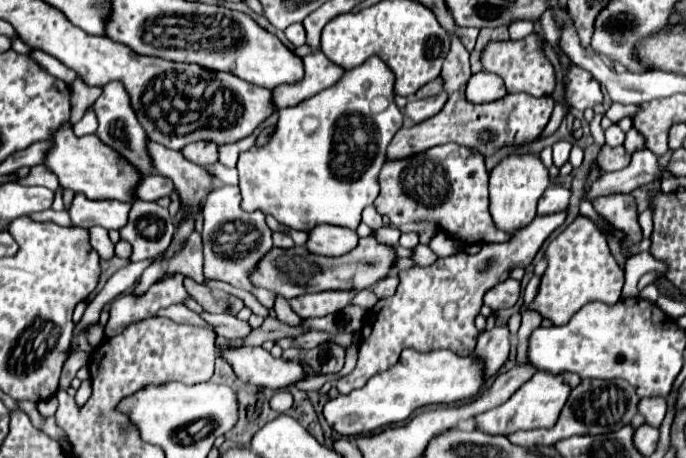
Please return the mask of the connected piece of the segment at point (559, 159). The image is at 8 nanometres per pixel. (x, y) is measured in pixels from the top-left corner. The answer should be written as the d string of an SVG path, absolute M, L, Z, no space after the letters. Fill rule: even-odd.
M560 140L560 142L554 144L554 164L556 164L558 168L568 160L570 148L572 148L572 144L570 144L570 142L564 142L564 140Z

